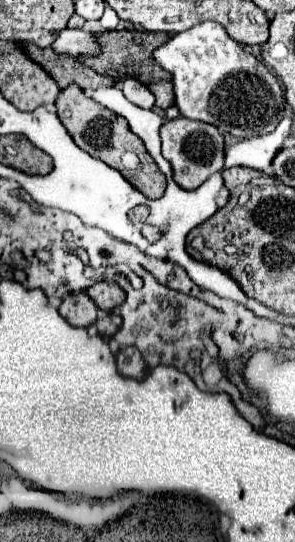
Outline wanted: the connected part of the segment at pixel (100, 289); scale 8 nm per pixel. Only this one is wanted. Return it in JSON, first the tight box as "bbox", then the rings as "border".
{"bbox":[87,281,127,311],"border":[[[105,281],[103,283],[95,283],[93,287],[89,287],[87,295],[99,305],[99,309],[105,309],[105,311],[113,311],[127,297],[117,283],[105,283]]]}

